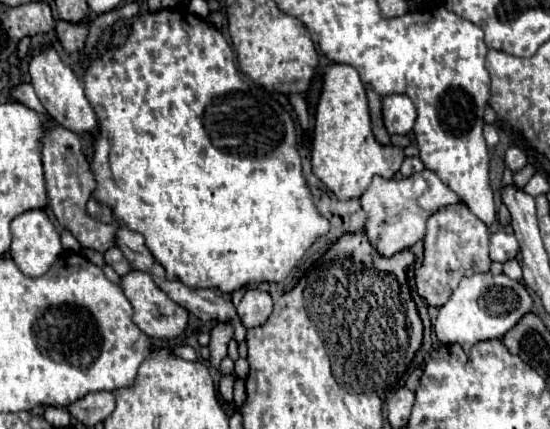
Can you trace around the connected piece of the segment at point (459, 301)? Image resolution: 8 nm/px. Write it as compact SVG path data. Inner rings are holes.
M479 273L473 277L465 277L459 283L447 305L439 309L439 317L433 329L441 343L459 343L467 351L479 341L501 339L527 313L531 313L531 309L533 309L533 299L523 283L509 279L505 273L501 275Z

